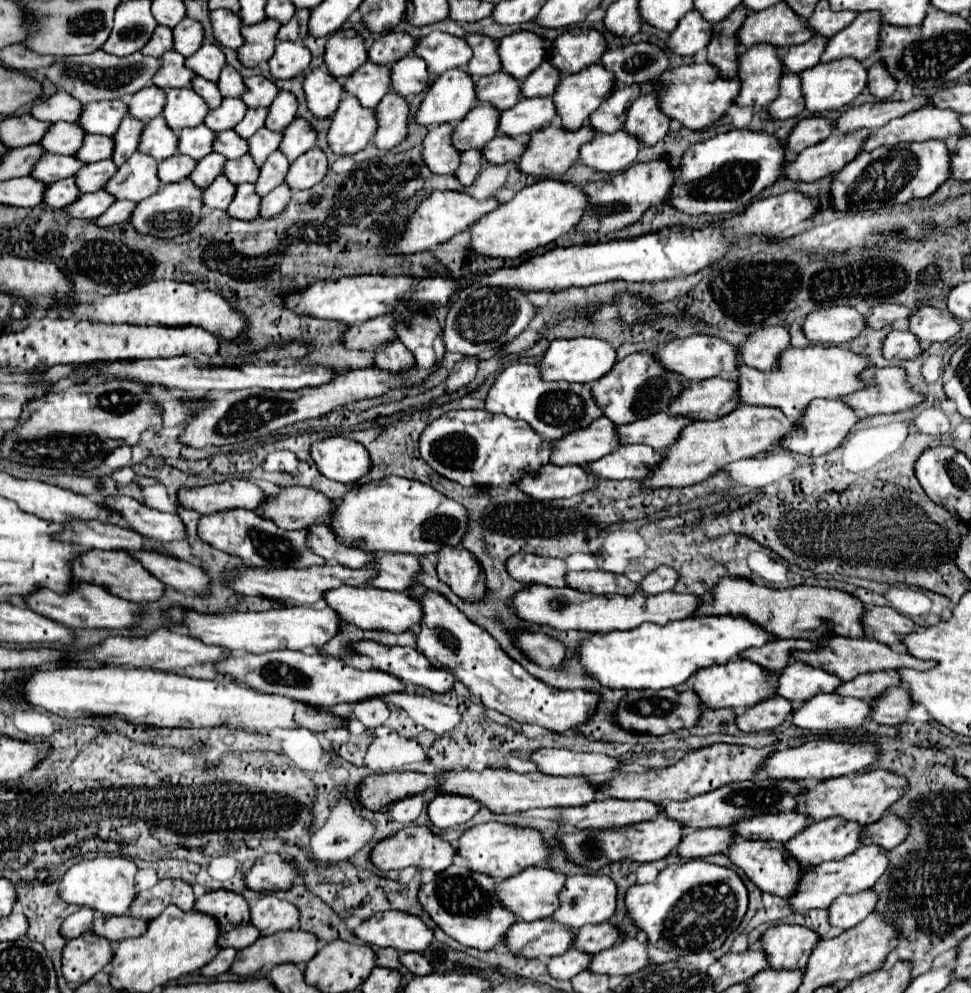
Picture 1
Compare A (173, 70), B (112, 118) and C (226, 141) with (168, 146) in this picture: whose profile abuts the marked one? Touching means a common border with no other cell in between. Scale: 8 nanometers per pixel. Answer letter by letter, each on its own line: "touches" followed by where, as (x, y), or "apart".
A: apart
B: apart
C: apart

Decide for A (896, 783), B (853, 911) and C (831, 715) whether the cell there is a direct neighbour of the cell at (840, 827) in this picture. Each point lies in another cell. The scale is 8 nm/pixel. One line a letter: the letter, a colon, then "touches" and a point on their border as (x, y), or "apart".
A: touches (839, 816)
B: apart
C: apart

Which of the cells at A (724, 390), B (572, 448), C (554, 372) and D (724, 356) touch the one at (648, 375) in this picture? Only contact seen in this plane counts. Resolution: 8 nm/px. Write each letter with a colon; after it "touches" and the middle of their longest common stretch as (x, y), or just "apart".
A: touches (677, 394)
B: touches (609, 419)
C: touches (605, 374)
D: touches (669, 370)

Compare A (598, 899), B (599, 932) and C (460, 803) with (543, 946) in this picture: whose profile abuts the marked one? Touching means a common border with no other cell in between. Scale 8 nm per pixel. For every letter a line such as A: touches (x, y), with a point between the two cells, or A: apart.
A: touches (563, 924)
B: touches (574, 938)
C: apart

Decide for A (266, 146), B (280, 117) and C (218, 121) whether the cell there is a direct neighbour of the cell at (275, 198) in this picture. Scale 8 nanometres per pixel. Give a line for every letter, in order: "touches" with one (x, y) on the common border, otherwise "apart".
A: apart
B: apart
C: apart

